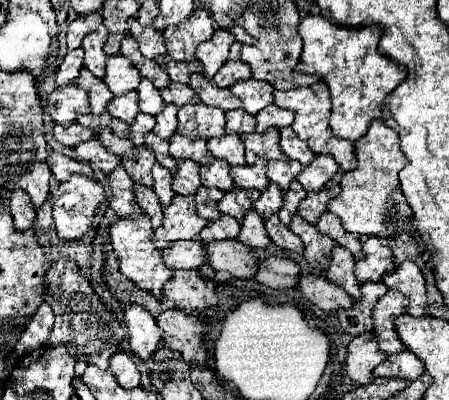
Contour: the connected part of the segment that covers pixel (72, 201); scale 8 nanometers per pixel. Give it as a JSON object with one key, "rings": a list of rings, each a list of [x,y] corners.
{"rings":[[[71,176],[51,192],[53,220],[59,238],[81,238],[91,222],[99,202],[105,198],[105,190],[99,182],[87,176]]]}

